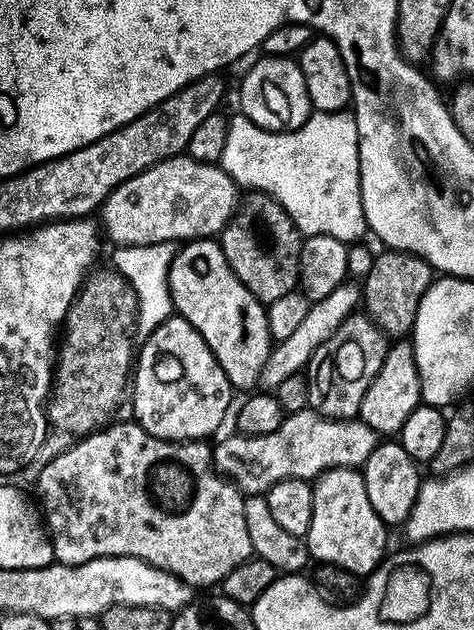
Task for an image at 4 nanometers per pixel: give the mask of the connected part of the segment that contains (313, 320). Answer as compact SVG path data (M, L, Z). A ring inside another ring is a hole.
M346 279L341 285L334 287L334 291L326 295L326 299L311 302L306 311L306 319L302 319L301 325L291 333L290 339L273 344L272 353L266 359L266 367L262 367L259 388L264 391L275 391L278 383L283 383L290 375L304 373L314 351L322 347L322 343L326 343L326 339L330 339L330 335L334 335L334 331L338 331L344 320L357 312L361 305L361 286L352 279Z

